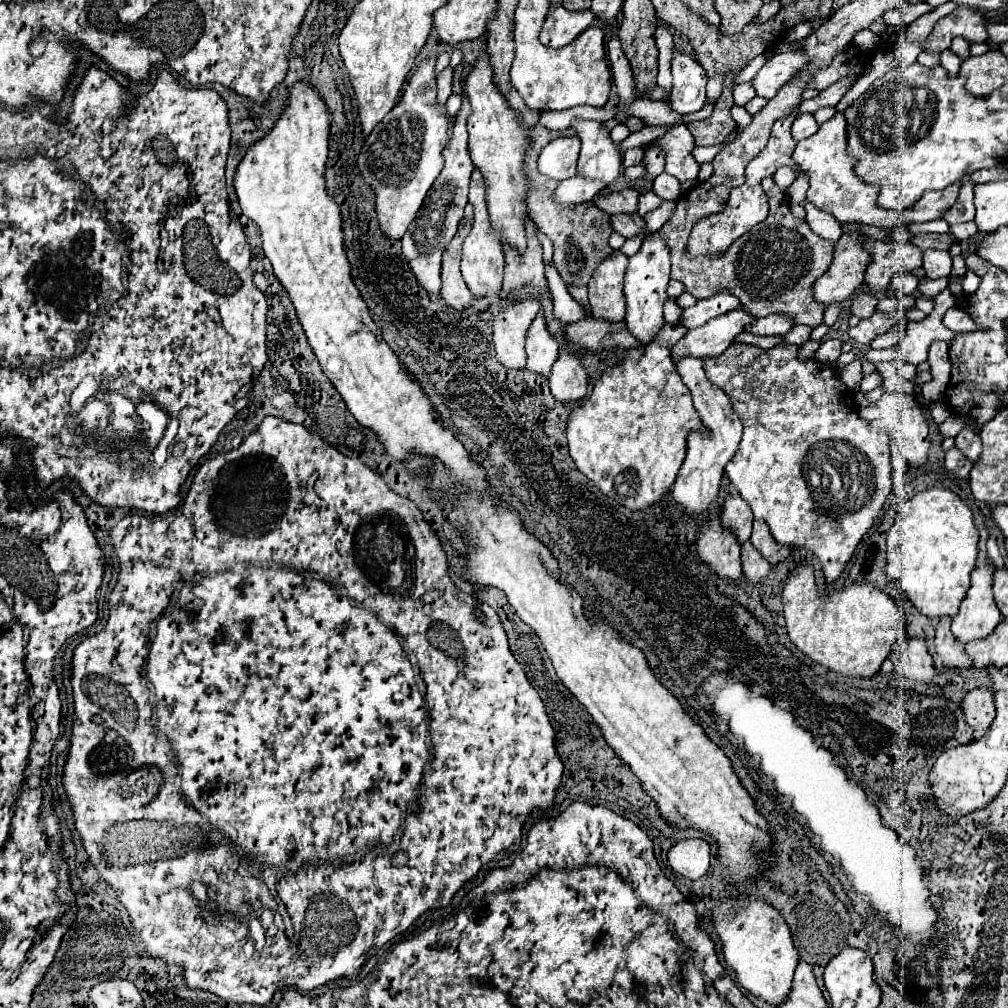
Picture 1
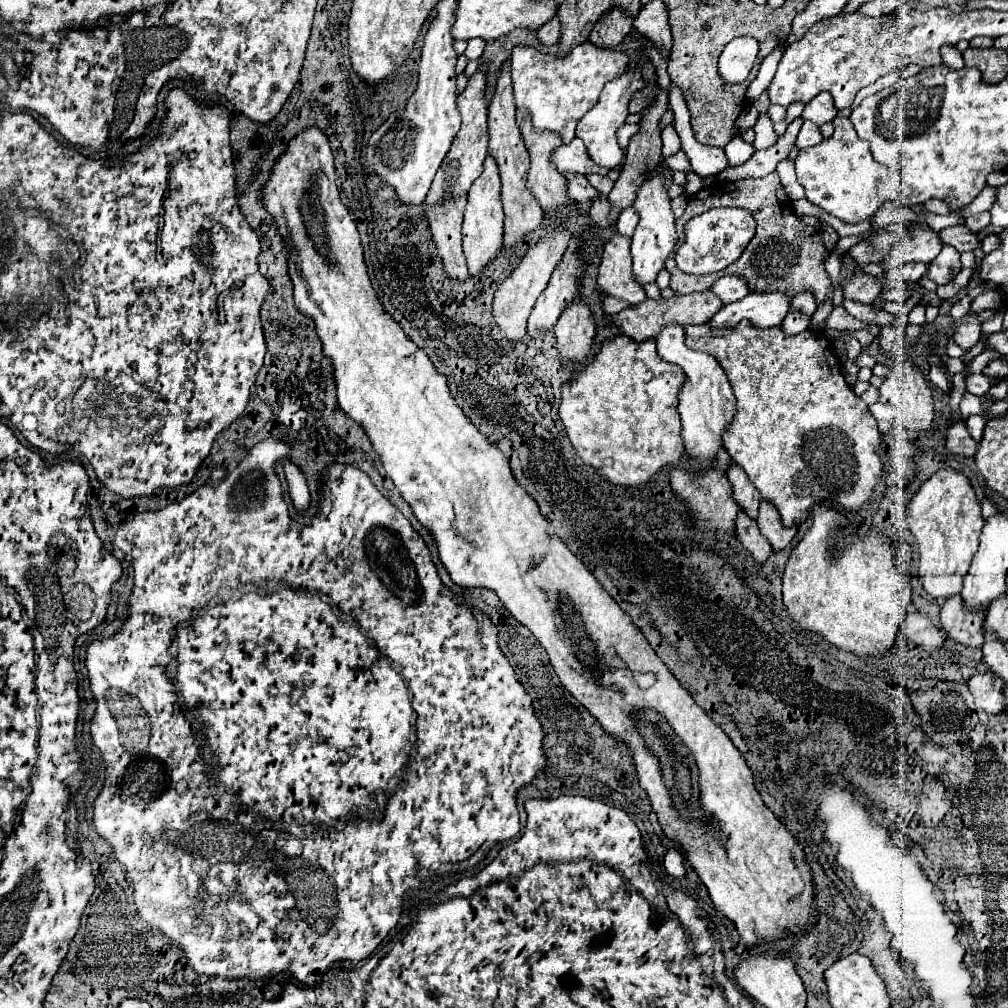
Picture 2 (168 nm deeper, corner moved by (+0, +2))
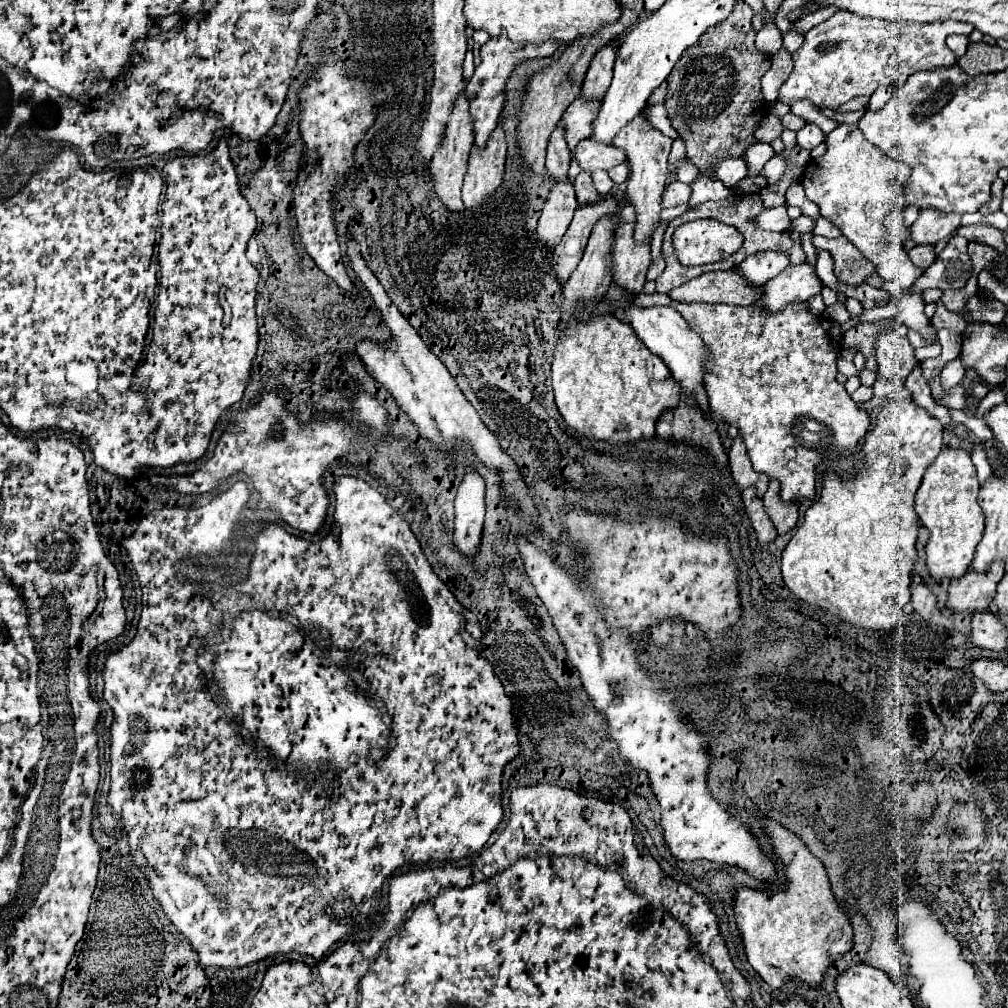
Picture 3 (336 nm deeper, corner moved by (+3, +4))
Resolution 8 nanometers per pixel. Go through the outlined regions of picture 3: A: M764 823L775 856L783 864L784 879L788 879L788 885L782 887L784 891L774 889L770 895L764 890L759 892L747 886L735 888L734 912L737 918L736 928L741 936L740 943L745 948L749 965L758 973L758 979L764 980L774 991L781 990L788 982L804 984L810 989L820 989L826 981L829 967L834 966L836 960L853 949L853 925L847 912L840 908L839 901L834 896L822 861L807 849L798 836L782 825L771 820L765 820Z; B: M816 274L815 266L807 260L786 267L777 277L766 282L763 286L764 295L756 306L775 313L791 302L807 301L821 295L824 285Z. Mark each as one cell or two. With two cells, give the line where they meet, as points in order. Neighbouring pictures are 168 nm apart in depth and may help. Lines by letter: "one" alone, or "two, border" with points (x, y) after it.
A: one
B: one

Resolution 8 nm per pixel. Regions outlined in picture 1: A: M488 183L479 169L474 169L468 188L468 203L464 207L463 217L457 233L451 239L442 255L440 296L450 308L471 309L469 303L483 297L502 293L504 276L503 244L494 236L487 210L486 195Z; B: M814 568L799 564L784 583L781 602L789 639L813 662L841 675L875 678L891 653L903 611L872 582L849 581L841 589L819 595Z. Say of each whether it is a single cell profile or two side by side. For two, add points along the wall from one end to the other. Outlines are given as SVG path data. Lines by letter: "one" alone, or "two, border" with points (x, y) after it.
A: two, border (468, 203), (473, 207), (472, 223), (461, 244), (459, 270), (466, 287), (475, 299)
B: one

